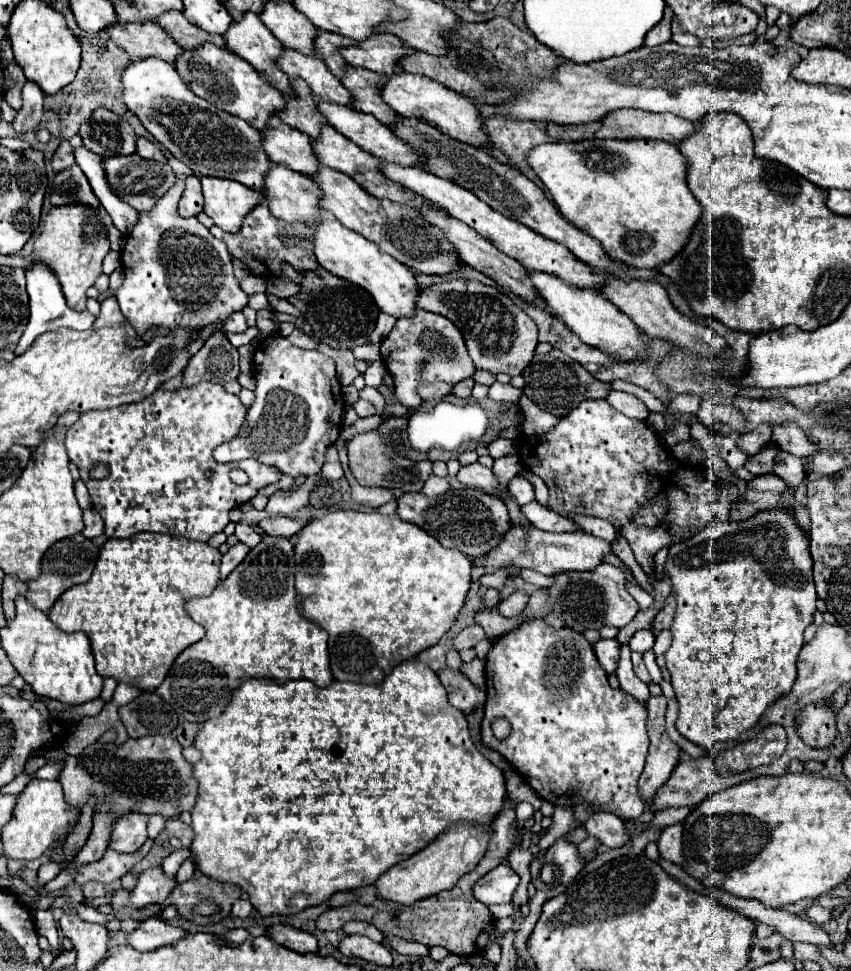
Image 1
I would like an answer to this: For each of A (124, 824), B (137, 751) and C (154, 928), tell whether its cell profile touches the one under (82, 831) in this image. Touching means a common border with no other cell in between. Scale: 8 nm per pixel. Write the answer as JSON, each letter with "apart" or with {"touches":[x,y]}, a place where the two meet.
{"A":"apart","B":{"touches":[92,823]},"C":"apart"}

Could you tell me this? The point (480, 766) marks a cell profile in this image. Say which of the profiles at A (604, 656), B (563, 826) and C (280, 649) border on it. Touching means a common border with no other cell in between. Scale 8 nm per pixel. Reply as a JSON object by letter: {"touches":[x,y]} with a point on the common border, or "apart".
{"A":"apart","B":"apart","C":{"touches":[271,681]}}

